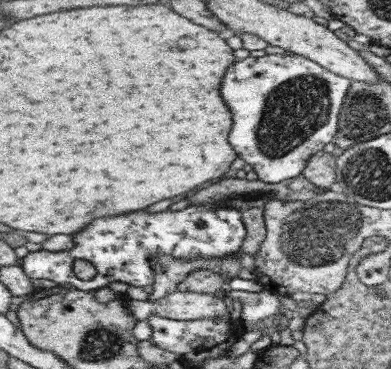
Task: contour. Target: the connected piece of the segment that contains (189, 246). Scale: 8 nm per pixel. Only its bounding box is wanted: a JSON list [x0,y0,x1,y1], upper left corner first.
[20,205,247,292]

